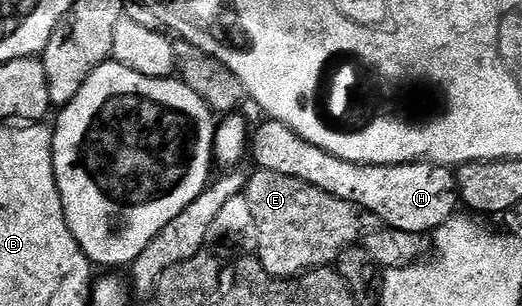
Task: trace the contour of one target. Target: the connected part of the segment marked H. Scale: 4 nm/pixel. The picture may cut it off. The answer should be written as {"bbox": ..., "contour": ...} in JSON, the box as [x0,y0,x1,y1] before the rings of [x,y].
{"bbox":[249,120,460,236],"contour":[[[263,120],[259,127],[254,127],[249,138],[249,158],[255,161],[258,169],[269,172],[281,172],[281,176],[293,176],[297,180],[305,180],[305,184],[313,184],[313,188],[321,188],[321,192],[329,192],[329,196],[337,196],[337,200],[345,200],[349,204],[371,215],[372,219],[379,218],[384,227],[401,232],[413,232],[424,236],[430,235],[438,226],[456,217],[460,209],[459,180],[456,171],[449,166],[438,166],[436,162],[406,162],[392,166],[374,166],[341,160],[341,156],[333,156],[325,152],[325,148],[317,148],[317,144],[309,144],[293,128],[281,124],[278,120]]]}

